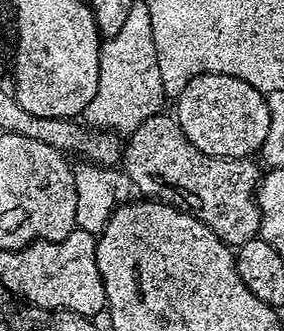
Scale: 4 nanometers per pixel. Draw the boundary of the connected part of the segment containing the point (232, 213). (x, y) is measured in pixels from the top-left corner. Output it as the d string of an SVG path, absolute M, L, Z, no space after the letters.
M163 111L144 119L140 127L125 138L122 150L121 168L126 168L126 177L139 189L143 198L163 201L177 209L183 209L196 219L200 219L216 236L231 247L237 247L255 240L262 228L262 216L258 206L259 162L249 157L217 157L204 155L200 147L188 143L188 135L180 127L177 116Z

